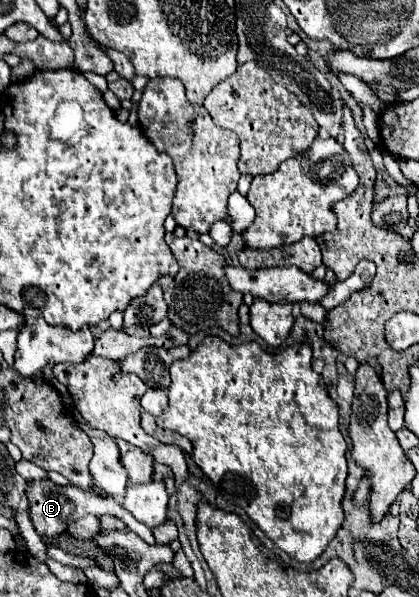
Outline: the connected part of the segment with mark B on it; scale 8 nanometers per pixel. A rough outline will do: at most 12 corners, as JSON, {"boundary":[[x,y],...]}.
{"boundary":[[28,482],[30,520],[54,538],[86,514],[112,514],[146,543],[153,534],[114,498]]}

